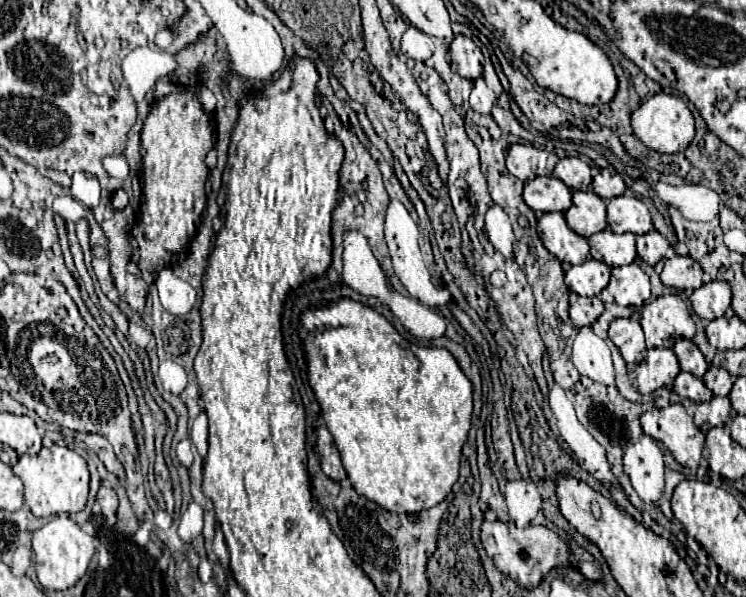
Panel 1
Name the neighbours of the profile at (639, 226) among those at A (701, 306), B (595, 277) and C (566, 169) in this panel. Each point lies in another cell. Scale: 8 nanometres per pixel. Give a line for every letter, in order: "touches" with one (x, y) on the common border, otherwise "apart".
A: apart
B: apart
C: apart

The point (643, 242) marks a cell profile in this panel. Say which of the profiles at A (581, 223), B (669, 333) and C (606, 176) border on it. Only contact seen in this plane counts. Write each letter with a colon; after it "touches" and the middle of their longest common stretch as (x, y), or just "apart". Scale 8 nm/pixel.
A: apart
B: apart
C: apart

